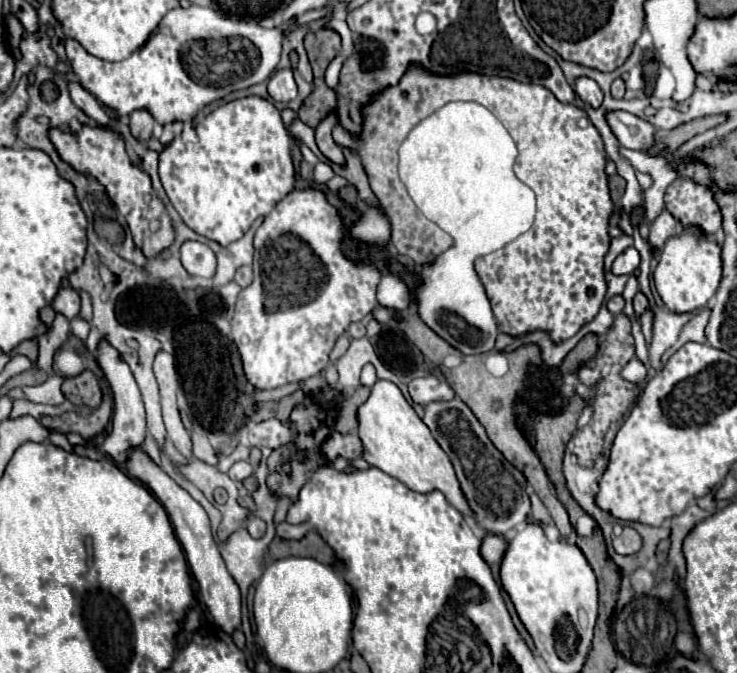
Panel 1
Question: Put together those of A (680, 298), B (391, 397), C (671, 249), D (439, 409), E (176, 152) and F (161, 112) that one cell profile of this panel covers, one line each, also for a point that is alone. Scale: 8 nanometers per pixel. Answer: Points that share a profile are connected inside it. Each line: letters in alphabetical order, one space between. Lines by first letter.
A C
B
D
E
F

